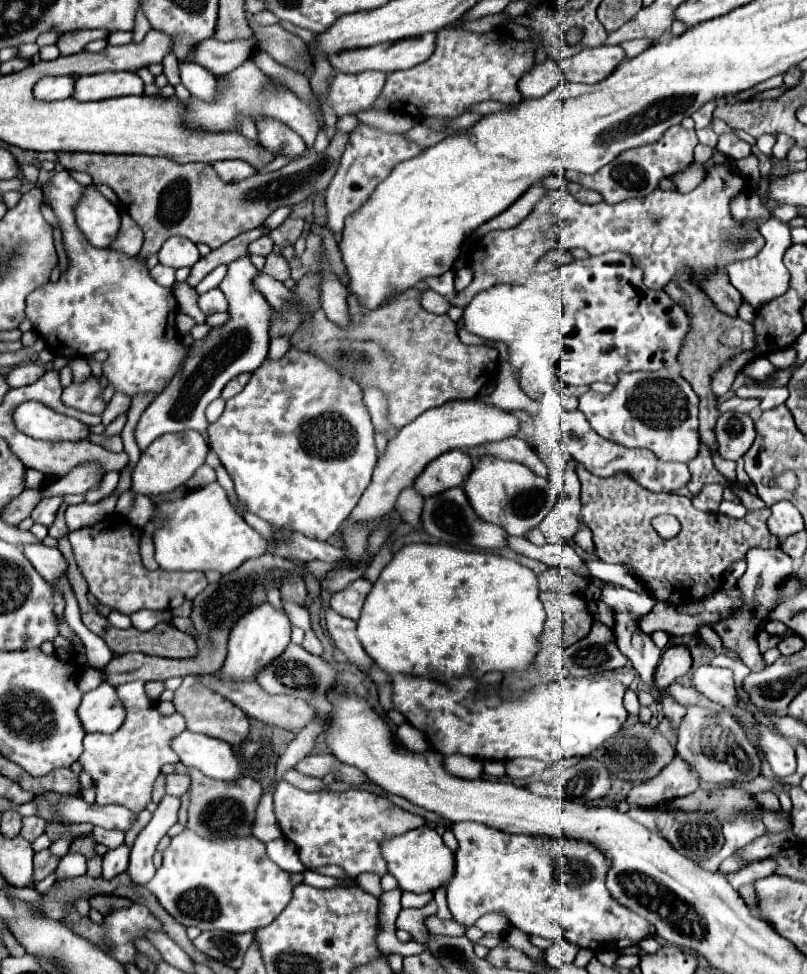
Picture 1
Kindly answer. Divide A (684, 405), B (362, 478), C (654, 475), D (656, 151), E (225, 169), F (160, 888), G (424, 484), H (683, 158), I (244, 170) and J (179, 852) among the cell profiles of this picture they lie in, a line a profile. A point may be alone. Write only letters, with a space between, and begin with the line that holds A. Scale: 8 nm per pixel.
A
B
C
D H
E I
F J
G

